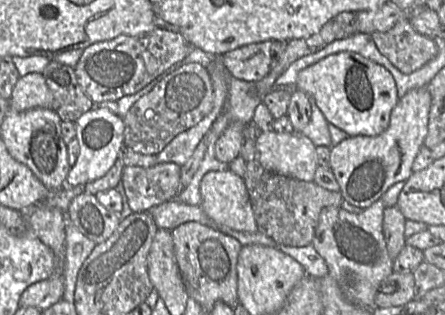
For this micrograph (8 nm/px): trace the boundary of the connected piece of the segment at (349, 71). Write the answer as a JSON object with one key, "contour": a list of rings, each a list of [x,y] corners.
{"contour":[[[356,52],[327,56],[301,70],[297,89],[311,97],[327,122],[352,136],[377,136],[389,125],[390,115],[399,101],[396,83],[383,66]]]}

